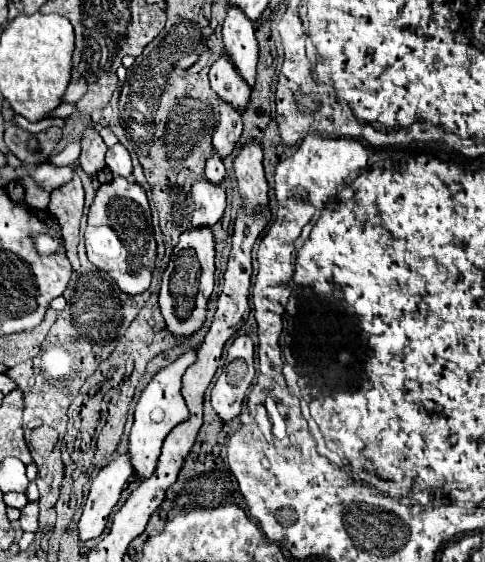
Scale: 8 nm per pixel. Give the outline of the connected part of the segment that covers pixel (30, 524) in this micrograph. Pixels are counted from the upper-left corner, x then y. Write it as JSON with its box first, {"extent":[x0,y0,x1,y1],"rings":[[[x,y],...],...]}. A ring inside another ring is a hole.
{"extent":[19,501,37,533],"rings":[[[37,501],[33,503],[27,503],[23,509],[21,509],[21,517],[19,517],[19,525],[23,531],[29,531],[29,533],[35,533],[37,531]]]}

